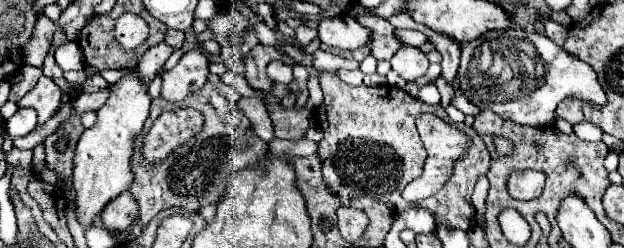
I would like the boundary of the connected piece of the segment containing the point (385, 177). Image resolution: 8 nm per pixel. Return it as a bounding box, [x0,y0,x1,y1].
[314,73,452,211]

